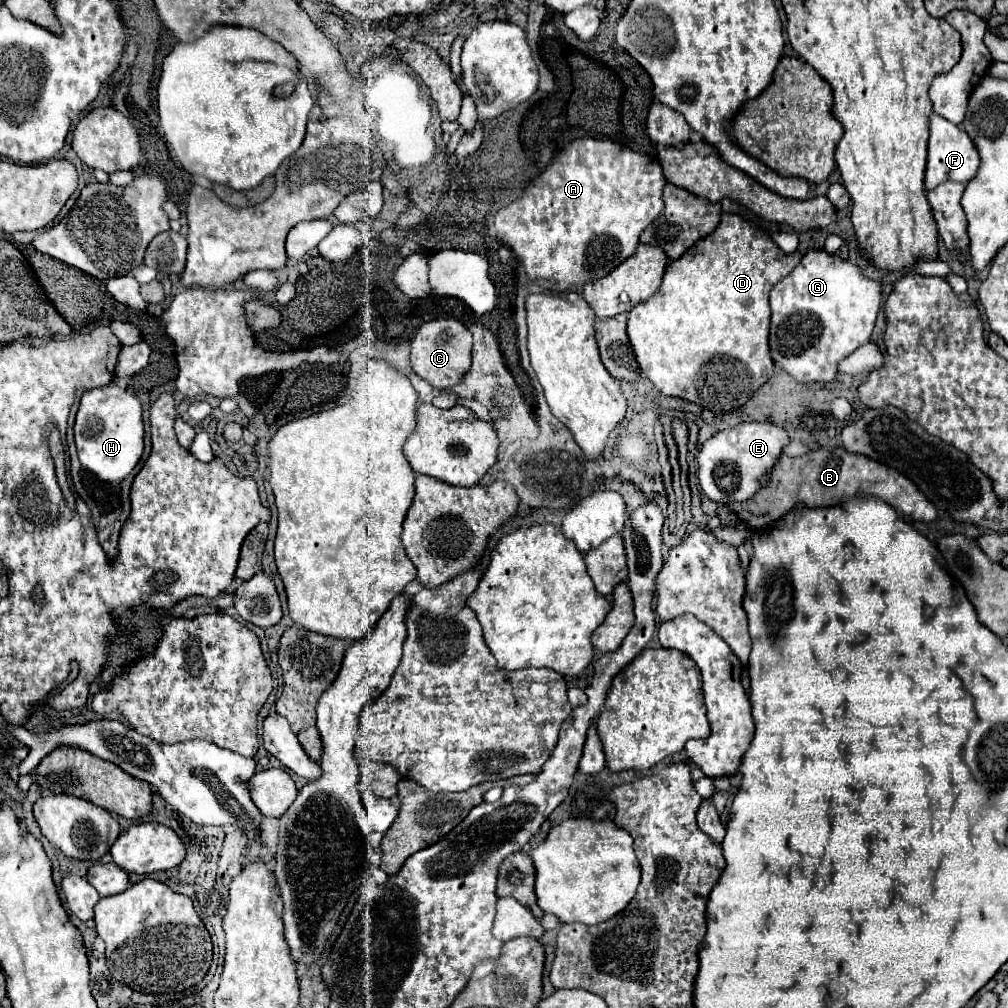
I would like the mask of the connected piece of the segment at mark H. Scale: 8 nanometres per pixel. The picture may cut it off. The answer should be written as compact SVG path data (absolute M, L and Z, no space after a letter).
M113 381L83 393L75 419L75 443L81 465L99 479L121 483L143 455L143 435L143 405L137 395L117 387Z

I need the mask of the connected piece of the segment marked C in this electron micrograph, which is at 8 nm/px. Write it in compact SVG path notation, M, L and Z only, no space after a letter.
M455 319L429 321L417 331L415 339L411 341L411 367L421 379L425 379L435 389L453 387L463 379L463 375L471 367L471 345L473 335L461 321Z

